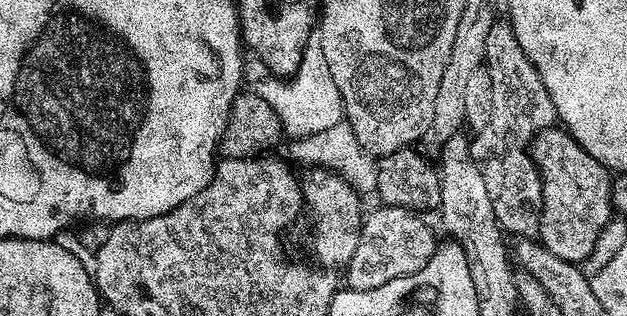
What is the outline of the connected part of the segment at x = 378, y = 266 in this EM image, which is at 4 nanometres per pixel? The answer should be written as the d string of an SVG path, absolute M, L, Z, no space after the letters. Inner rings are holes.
M384 204L378 207L374 214L364 215L355 256L344 267L343 282L350 290L379 288L391 280L419 272L437 251L439 238L433 235L432 228L421 219L424 217L418 211Z

